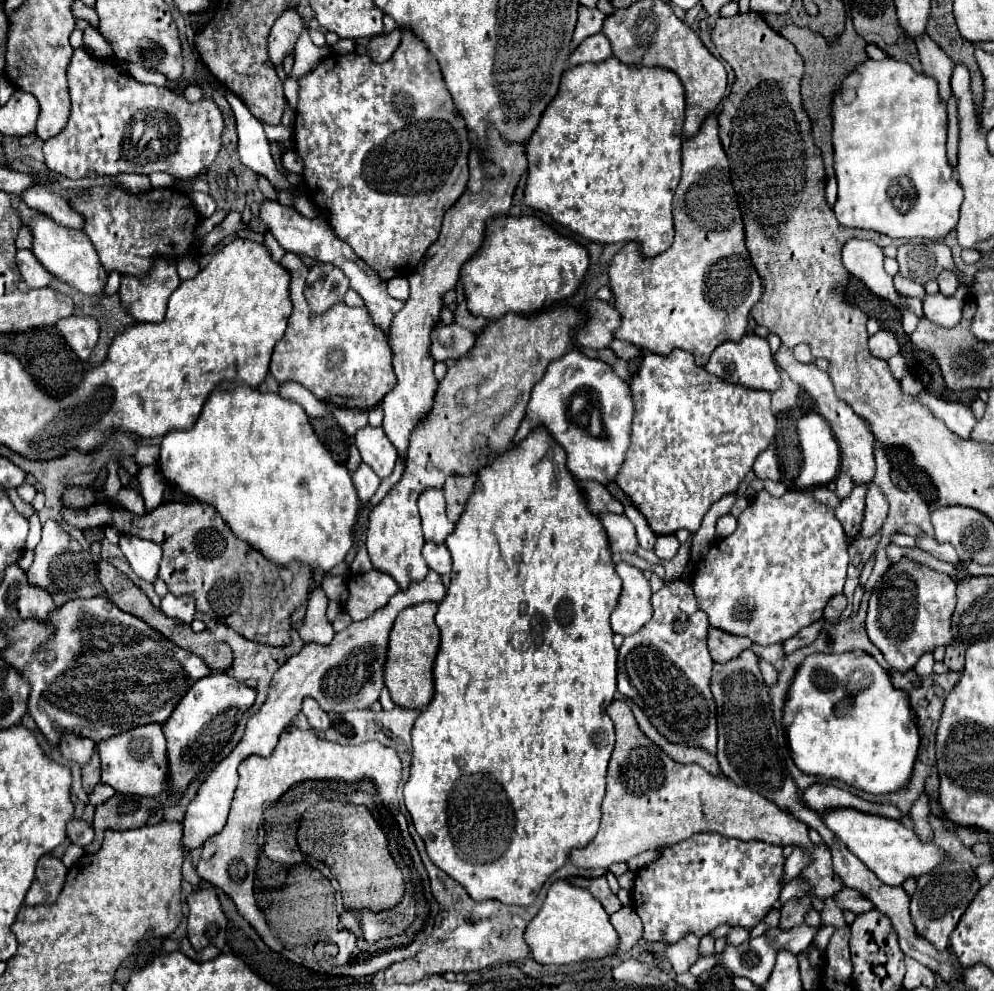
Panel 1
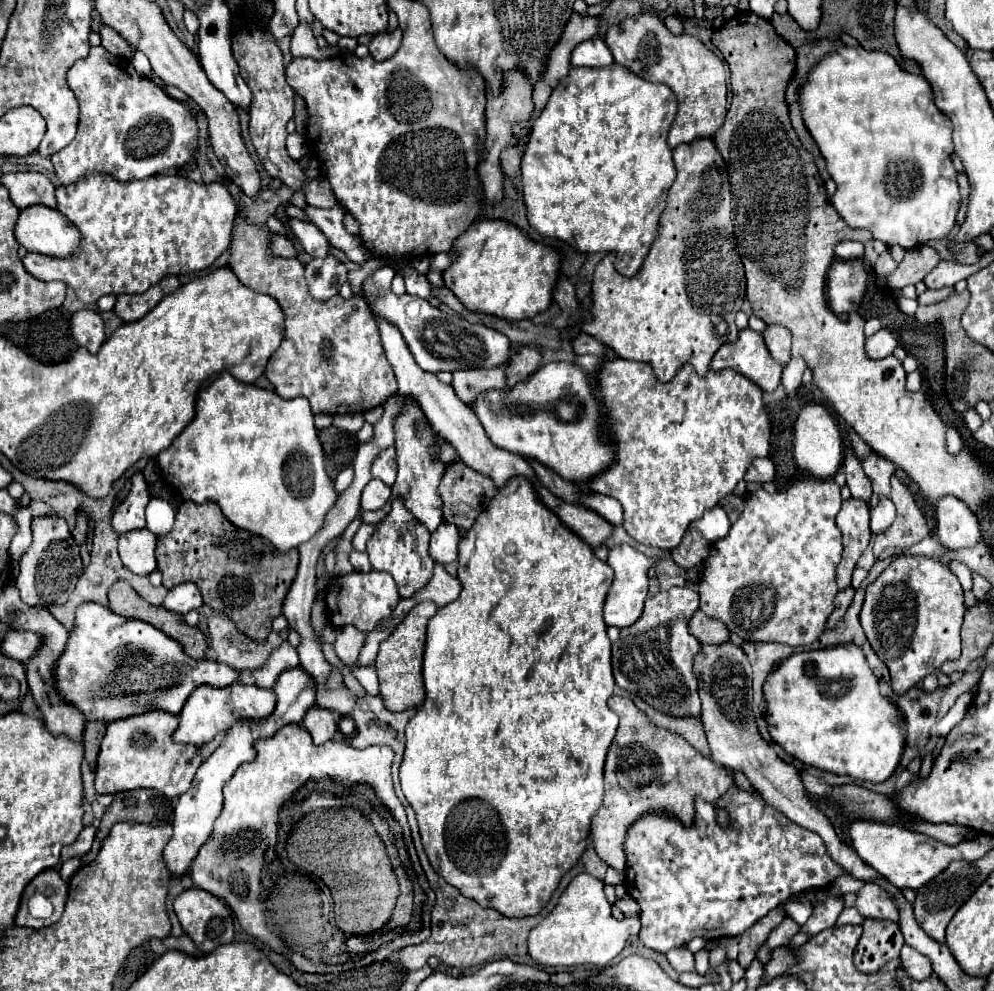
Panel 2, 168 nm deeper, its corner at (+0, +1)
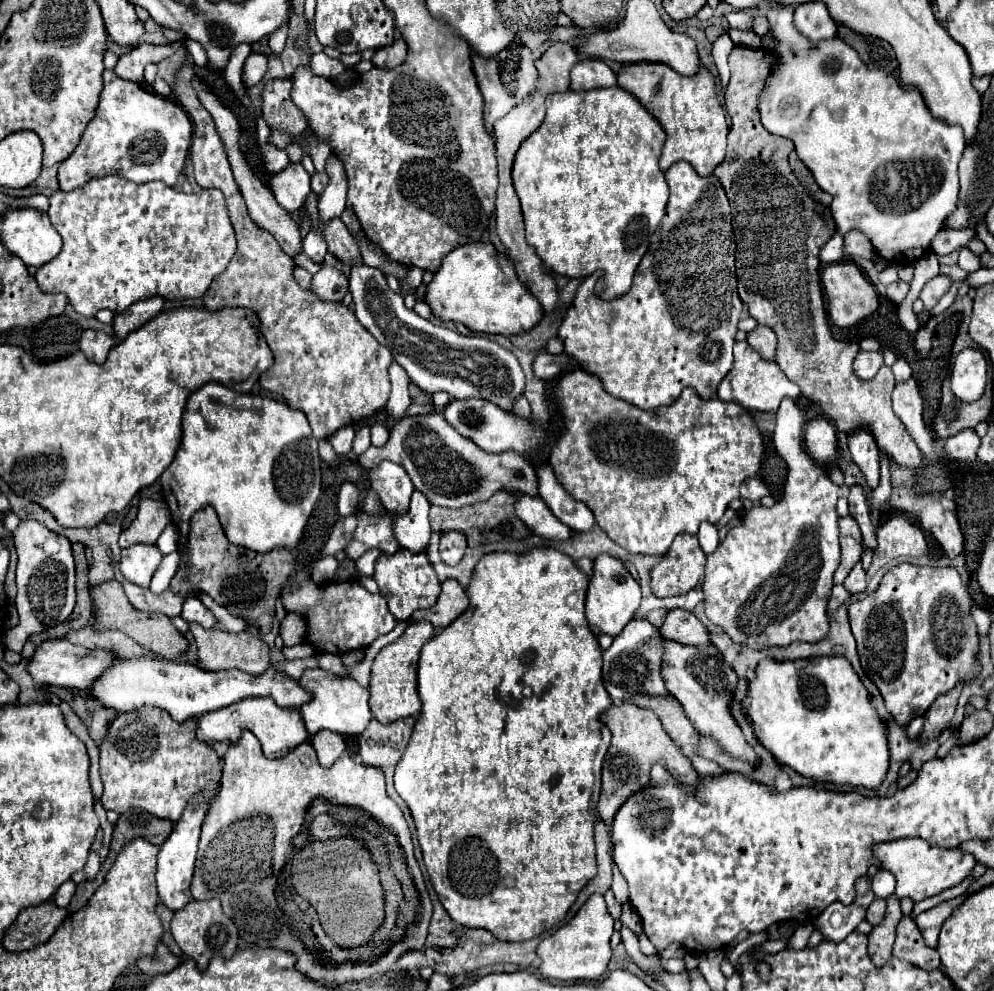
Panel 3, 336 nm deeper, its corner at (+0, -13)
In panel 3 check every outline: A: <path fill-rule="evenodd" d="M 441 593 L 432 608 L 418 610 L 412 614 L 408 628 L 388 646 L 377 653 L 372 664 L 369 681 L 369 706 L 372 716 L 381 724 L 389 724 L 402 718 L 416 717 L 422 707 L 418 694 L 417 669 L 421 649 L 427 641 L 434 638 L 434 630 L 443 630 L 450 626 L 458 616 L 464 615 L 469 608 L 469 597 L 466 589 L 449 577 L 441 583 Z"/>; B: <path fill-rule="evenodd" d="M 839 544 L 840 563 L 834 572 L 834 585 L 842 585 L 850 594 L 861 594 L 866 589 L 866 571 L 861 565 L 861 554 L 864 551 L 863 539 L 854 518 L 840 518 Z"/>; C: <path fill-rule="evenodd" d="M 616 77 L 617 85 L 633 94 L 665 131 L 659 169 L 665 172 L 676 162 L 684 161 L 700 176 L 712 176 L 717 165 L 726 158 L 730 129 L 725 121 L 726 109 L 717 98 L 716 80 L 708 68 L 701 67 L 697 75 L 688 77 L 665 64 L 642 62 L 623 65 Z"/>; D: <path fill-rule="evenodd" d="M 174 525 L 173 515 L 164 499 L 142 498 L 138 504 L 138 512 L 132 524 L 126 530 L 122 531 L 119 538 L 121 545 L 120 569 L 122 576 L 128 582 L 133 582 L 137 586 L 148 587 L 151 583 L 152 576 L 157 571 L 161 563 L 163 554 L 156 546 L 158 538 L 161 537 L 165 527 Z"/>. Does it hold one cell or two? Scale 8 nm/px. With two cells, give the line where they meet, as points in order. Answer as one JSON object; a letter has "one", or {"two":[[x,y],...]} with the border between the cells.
{"A":{"two":[[411,622],[425,620],[435,629]]},"B":{"two":[[860,561],[846,575],[842,584]]},"C":"one","D":{"two":[[155,544],[139,542],[122,549]]}}

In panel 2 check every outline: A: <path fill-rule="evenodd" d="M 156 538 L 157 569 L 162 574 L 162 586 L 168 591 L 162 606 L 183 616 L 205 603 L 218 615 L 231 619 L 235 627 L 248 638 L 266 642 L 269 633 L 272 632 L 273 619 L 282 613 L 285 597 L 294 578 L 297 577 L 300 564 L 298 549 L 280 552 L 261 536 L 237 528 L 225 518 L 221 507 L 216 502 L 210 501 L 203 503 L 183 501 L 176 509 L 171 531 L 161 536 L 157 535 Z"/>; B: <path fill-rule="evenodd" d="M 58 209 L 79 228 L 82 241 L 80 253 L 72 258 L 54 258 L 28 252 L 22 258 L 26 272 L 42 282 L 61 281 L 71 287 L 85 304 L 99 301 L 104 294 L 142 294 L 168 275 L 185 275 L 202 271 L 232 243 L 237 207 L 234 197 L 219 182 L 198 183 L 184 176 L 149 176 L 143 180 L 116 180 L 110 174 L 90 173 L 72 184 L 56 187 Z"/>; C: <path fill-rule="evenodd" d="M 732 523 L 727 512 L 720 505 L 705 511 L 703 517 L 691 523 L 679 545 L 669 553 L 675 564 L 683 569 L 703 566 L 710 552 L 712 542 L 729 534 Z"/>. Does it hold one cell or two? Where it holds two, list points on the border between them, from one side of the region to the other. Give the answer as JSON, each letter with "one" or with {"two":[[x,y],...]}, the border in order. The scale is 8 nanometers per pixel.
{"A":{"two":[[168,591],[175,585],[191,581],[199,591],[203,603]]},"B":"one","C":{"two":[[688,530],[691,528],[696,529],[711,543]]}}

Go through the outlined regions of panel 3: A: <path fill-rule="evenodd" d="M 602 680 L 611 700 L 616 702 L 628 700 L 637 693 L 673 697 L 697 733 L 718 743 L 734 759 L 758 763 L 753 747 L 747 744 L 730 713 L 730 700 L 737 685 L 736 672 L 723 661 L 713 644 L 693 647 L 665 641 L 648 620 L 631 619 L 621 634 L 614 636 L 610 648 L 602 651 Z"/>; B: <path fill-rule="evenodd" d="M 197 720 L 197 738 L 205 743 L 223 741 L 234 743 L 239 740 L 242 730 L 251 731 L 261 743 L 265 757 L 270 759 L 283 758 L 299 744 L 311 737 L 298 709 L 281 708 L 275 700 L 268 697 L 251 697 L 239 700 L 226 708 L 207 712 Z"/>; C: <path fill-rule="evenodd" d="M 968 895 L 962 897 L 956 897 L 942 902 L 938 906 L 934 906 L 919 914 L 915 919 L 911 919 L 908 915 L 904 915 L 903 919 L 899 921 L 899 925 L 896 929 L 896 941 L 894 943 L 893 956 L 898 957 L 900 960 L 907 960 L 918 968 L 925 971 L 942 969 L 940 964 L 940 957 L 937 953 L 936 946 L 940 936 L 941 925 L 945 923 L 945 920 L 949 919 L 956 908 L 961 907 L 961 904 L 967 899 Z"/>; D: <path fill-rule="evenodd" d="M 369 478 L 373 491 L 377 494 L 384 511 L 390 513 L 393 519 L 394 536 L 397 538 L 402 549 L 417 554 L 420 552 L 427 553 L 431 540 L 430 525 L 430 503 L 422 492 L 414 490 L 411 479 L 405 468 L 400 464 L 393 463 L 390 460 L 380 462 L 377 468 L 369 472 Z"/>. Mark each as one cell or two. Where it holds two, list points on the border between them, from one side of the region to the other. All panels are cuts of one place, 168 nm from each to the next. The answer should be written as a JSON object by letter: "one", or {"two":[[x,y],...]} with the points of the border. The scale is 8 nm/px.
{"A":{"two":[[663,639],[661,641],[662,663],[660,665],[660,674],[669,695]]},"B":"one","C":{"two":[[914,919],[916,928],[924,941],[930,947],[935,948]]},"D":{"two":[[414,490],[409,498],[406,512],[403,514],[390,513]]}}

